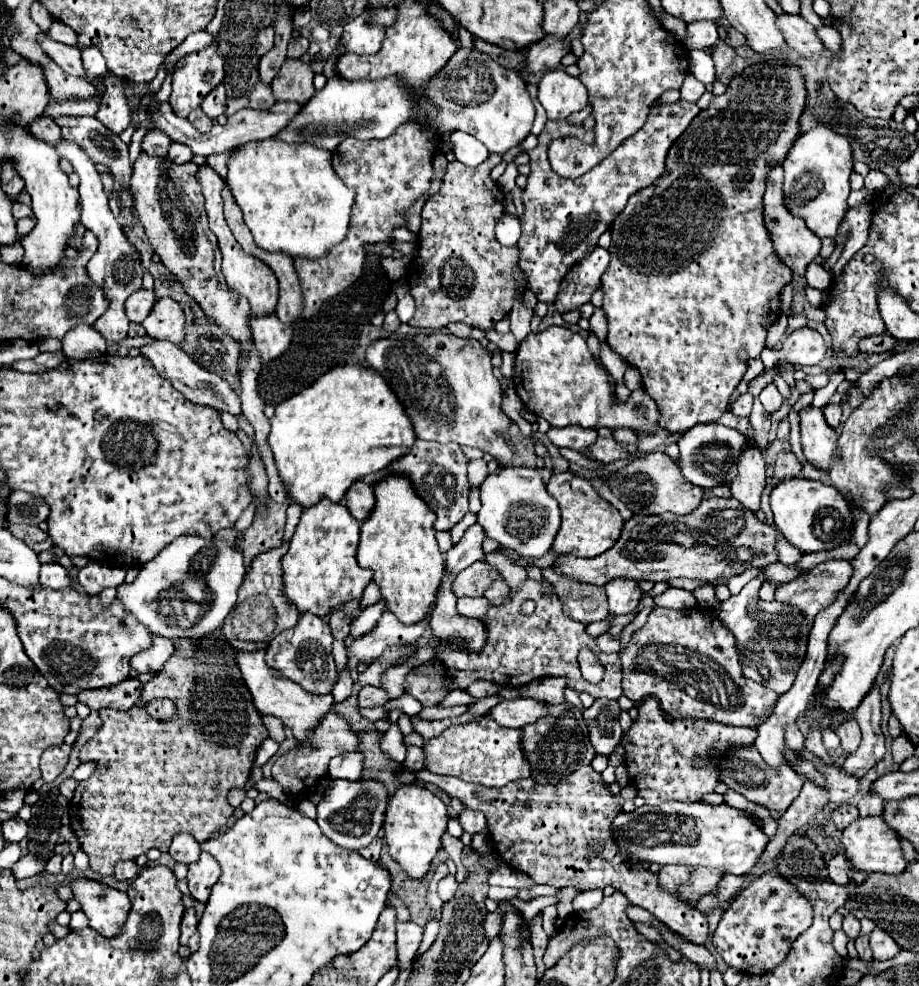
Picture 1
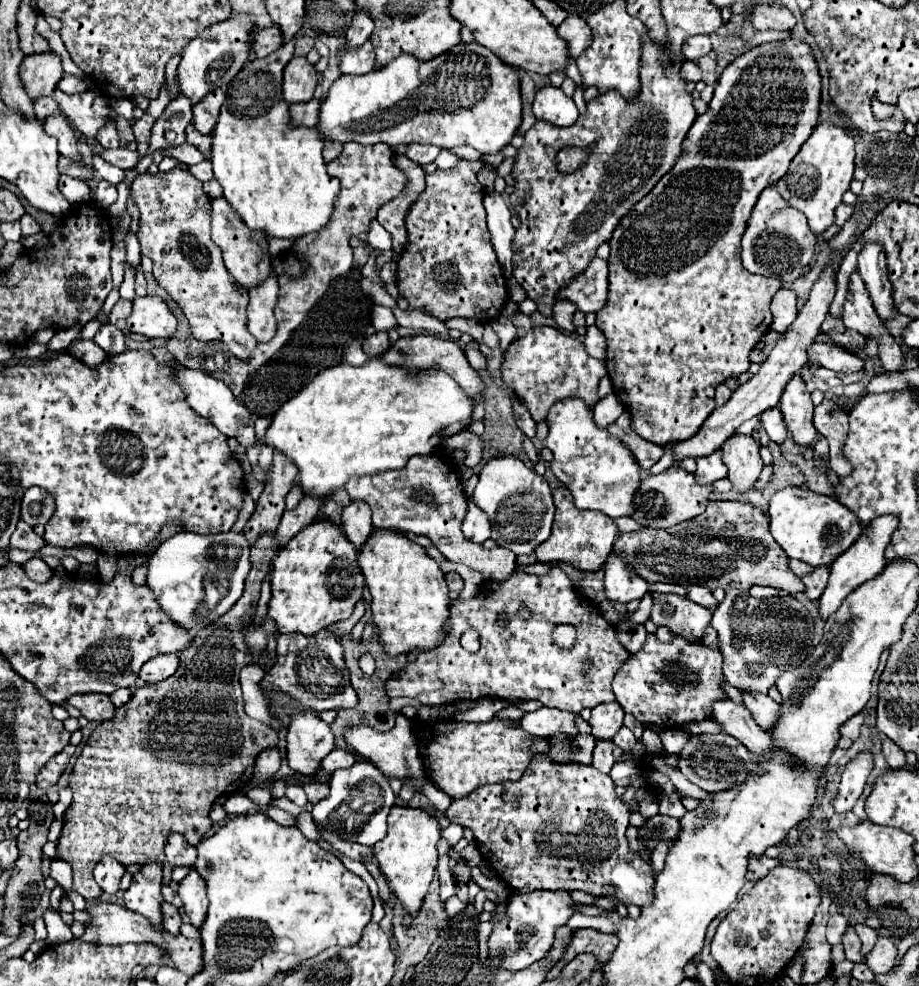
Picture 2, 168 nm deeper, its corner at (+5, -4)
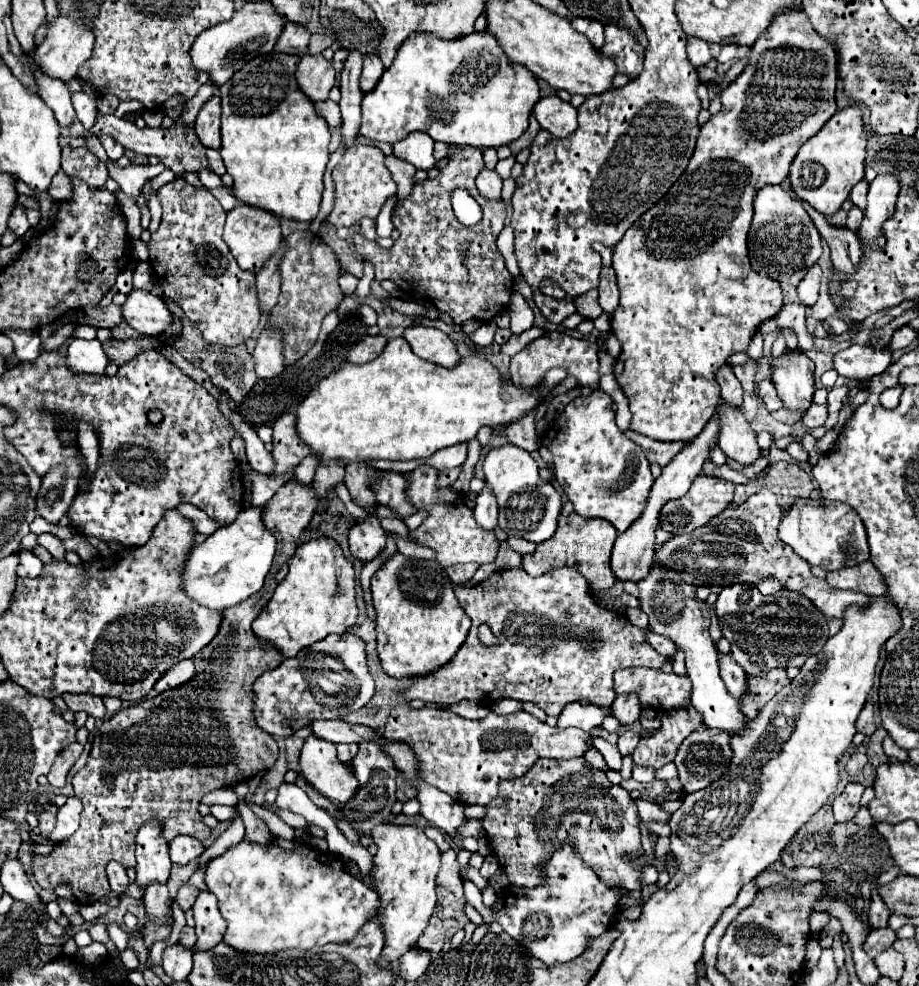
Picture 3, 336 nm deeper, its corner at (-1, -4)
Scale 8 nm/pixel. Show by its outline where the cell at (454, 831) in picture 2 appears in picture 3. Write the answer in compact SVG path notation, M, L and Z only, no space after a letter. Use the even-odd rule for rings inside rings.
M468 820L462 828L460 828L460 836L458 836L458 842L468 838L468 836L474 836L474 838L484 838L486 832L482 828L482 824L478 820Z

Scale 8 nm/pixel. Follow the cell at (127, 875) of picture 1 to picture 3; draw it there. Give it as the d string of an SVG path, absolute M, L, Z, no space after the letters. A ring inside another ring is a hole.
M110 862L106 866L106 872L108 872L108 880L110 880L110 888L112 892L116 892L118 896L122 896L130 884L128 876L126 876L126 870L122 864L116 864L116 862Z

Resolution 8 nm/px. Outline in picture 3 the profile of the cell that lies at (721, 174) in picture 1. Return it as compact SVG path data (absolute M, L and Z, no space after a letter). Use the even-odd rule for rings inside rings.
M798 6L794 10L788 10L788 12L776 14L772 18L770 26L764 30L764 34L760 34L758 40L754 42L754 46L750 48L750 64L746 66L746 70L728 88L722 90L722 94L720 94L722 110L716 116L712 116L700 128L696 150L694 150L694 156L692 156L684 176L680 176L680 180L668 190L664 200L660 200L660 204L652 206L648 210L648 214L644 214L624 234L624 238L614 246L614 250L612 250L612 268L616 270L616 276L618 276L620 306L612 314L612 334L622 342L622 352L620 352L618 360L616 360L614 376L616 376L618 384L622 386L622 392L626 394L628 404L630 404L630 412L632 412L630 430L634 430L638 434L644 434L644 436L650 436L654 440L666 440L666 442L694 440L704 430L708 420L714 416L716 406L720 402L720 386L716 382L716 370L726 364L726 358L730 354L746 352L746 348L750 344L750 338L754 336L758 326L764 320L774 318L780 312L780 308L784 306L780 284L776 280L772 280L772 278L764 278L762 274L754 272L752 266L750 266L750 260L748 260L746 236L748 236L748 228L750 228L750 220L752 220L752 196L756 194L756 188L762 188L764 184L784 182L788 178L790 164L792 164L800 144L804 140L808 140L810 136L814 136L832 118L832 114L836 112L836 98L834 98L836 80L838 80L838 56L836 54L838 52L836 52L834 42L822 38L814 30L814 26L808 20L808 16L806 16L802 6Z

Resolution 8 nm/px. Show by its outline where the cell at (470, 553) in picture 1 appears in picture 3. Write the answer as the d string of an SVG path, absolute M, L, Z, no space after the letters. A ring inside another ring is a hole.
M484 486L484 490L478 494L474 516L476 516L476 522L482 528L486 528L486 530L496 528L496 524L498 524L498 504L496 504L496 496L494 496L490 486Z

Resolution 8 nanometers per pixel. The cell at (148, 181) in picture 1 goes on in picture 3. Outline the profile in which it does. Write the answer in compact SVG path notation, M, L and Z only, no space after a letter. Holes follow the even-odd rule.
M174 180L170 184L164 184L158 190L158 198L162 202L162 222L160 228L152 234L148 250L154 276L164 296L174 300L184 310L184 314L198 326L204 340L208 340L210 344L236 346L246 342L262 316L256 292L256 274L242 270L230 254L230 248L222 240L222 228L226 220L224 208L210 194L210 190L198 190L186 180Z

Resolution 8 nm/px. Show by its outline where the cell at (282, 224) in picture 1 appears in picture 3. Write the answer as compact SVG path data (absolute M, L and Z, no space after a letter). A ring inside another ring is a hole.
M270 52L250 60L244 68L220 86L222 100L222 158L228 174L234 178L236 198L244 204L264 208L276 216L286 216L310 222L318 216L324 182L322 176L328 164L330 130L324 118L314 110L314 102L298 88L296 66L300 56Z

